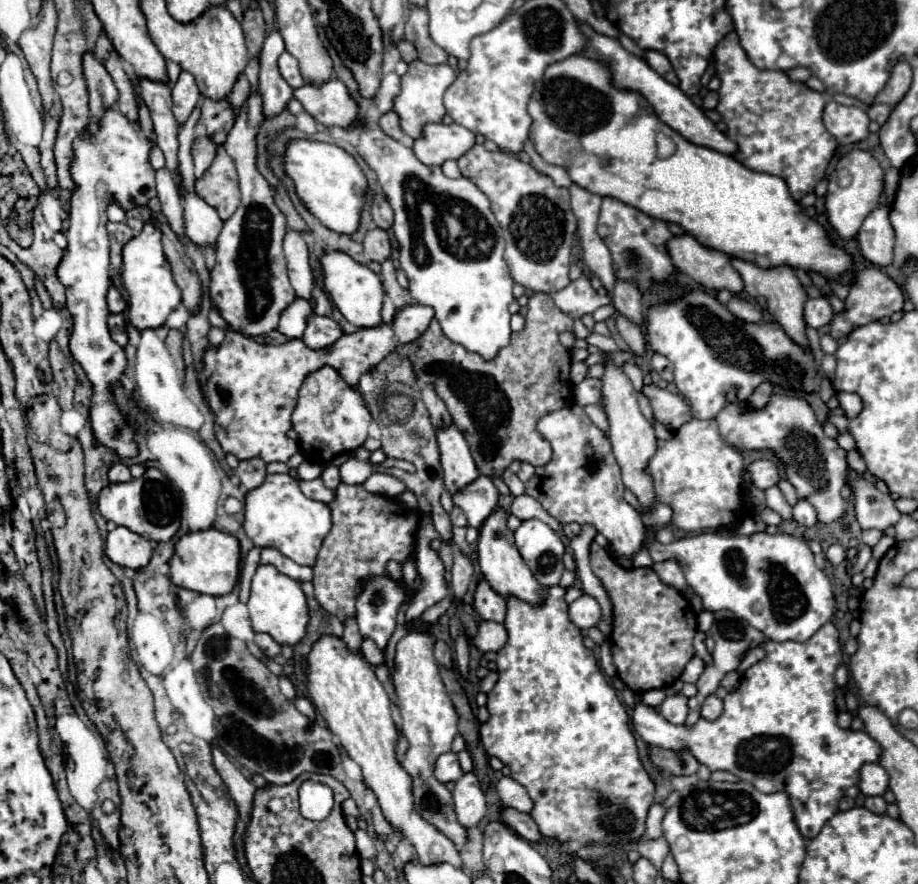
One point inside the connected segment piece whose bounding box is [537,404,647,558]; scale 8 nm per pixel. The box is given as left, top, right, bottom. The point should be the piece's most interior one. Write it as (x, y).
(582, 483)

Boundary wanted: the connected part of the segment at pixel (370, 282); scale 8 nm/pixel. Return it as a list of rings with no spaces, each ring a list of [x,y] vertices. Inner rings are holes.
[[[343,252],[323,254],[321,264],[323,264],[323,272],[325,272],[325,290],[329,292],[333,304],[341,310],[341,314],[357,328],[379,326],[383,296],[385,296],[385,288],[383,288],[383,282],[379,280],[379,276]]]

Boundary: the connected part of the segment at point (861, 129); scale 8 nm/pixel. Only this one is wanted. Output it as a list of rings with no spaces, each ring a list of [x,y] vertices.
[[[829,102],[823,112],[823,122],[841,144],[857,144],[869,136],[867,112],[857,106]]]

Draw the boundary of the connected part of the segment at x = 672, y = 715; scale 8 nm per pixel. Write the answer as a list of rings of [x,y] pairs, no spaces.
[[[679,692],[679,694],[671,694],[665,698],[665,702],[661,704],[661,716],[667,718],[671,724],[683,724],[689,712],[687,706],[687,698]]]

